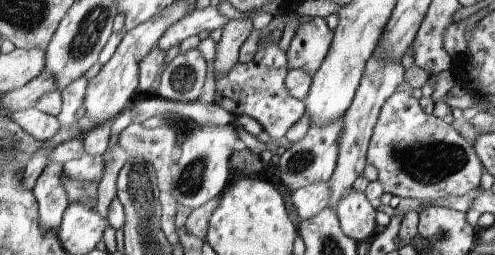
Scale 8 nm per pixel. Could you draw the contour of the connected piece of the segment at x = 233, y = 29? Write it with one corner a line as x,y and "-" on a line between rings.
250,16
227,22
223,28
222,37
216,45
215,76
228,74
236,66
236,63
240,62
240,47
254,29
255,25

